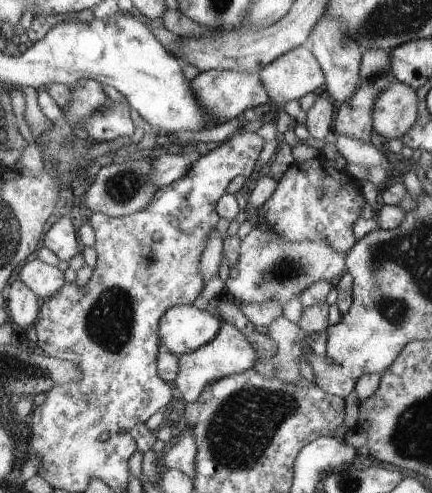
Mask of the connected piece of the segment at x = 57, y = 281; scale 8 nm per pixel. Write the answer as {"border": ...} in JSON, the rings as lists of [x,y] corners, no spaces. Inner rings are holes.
{"border":[[[40,259],[29,261],[18,271],[17,278],[37,295],[41,300],[54,297],[63,288],[63,271],[59,267],[51,267]]]}

